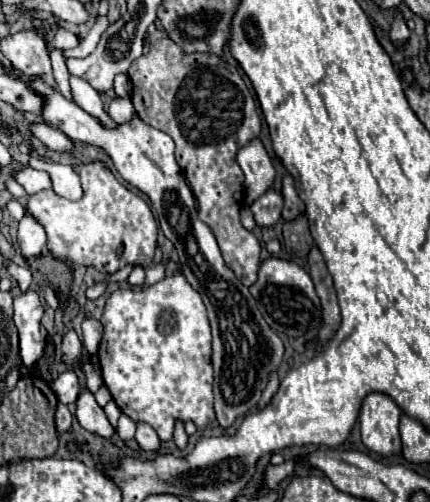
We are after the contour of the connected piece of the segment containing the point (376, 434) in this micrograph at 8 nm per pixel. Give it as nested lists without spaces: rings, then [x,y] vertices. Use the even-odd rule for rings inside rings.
[[[383,393],[367,395],[359,413],[363,445],[381,457],[399,455],[399,419],[401,409],[391,397]]]

